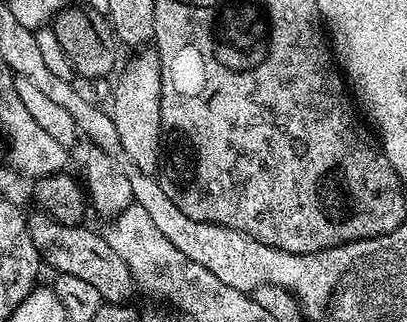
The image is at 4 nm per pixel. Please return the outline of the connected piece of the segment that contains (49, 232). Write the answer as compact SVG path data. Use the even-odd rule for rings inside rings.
M45 212L30 214L26 219L26 227L32 236L32 244L36 244L39 259L51 266L51 271L68 276L76 276L79 280L88 280L96 292L100 292L103 303L126 304L130 297L136 294L134 277L124 264L124 259L108 244L101 233L89 230L86 224L80 226L65 226L51 218Z

